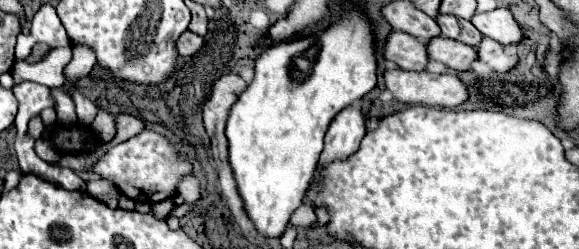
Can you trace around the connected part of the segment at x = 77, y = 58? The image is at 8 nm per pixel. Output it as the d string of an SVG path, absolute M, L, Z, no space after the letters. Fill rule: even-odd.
M74 44L74 48L72 48L72 60L64 68L64 74L66 74L66 80L68 80L68 84L64 88L74 86L74 82L80 76L86 76L94 68L94 64L96 64L94 50L90 46L84 46L84 44Z

